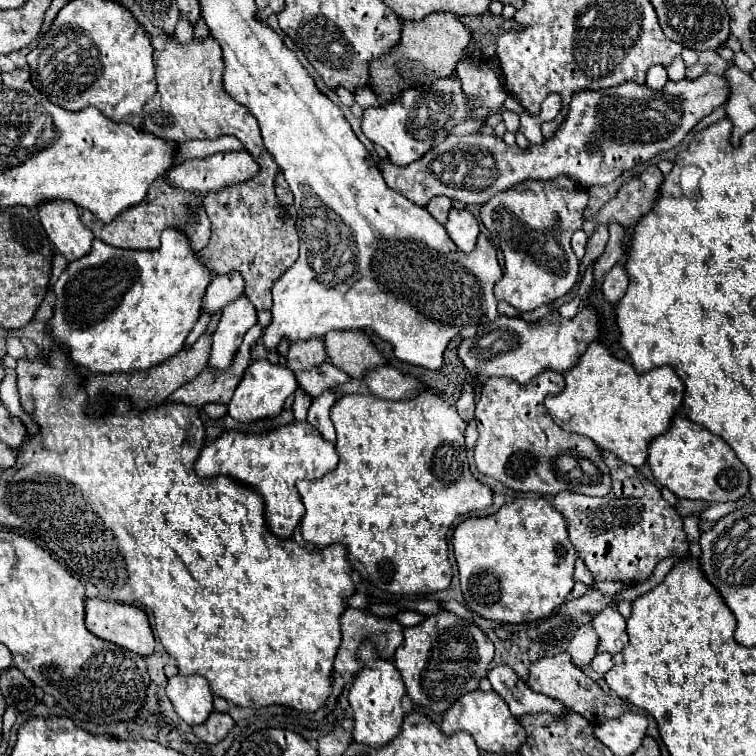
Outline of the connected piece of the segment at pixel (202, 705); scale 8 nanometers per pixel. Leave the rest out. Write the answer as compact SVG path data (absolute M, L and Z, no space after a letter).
M177 674L169 678L167 696L171 698L177 714L191 726L203 724L213 712L213 694L203 676Z

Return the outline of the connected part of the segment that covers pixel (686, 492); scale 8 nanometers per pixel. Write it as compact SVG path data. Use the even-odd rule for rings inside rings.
M675 416L669 432L649 444L647 464L651 466L655 480L661 486L669 488L677 498L737 502L749 488L749 472L739 462L735 452L725 444L725 440L713 436L703 426L691 422L685 416Z

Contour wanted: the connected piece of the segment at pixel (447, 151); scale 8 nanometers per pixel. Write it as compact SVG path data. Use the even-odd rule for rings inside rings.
M709 72L697 80L667 82L661 92L645 84L621 84L599 92L577 92L571 100L567 120L543 146L531 144L529 150L521 150L519 146L507 146L493 134L447 136L415 164L395 166L383 160L379 168L395 192L419 206L425 206L433 196L447 196L463 204L481 206L497 192L505 192L529 178L551 180L555 176L569 176L585 188L609 184L625 170L675 148L701 118L709 116L719 104L725 104L727 98L729 84L725 76Z

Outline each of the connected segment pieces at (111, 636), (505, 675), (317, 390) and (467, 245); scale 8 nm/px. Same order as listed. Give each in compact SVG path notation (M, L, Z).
M89 598L85 602L87 606L87 614L85 614L85 622L87 622L87 628L107 640L107 642L115 642L139 656L149 656L153 654L153 648L155 648L155 636L151 632L151 626L149 626L149 618L147 614L137 608L137 606L131 606L131 604L121 604L121 602L109 602L109 600L99 600L99 598Z
M509 666L491 668L487 678L493 686L493 692L505 700L513 716L523 716L531 712L551 712L553 716L561 716L563 712L567 712L563 704L549 700L549 696L531 692L531 688L527 688L525 682L521 682Z
M321 364L319 368L313 370L303 370L303 372L295 372L295 378L299 382L299 386L313 398L317 398L319 394L323 394L325 390L337 386L337 384L345 384L351 380L351 376L343 370L339 370L333 364Z
M453 208L449 212L449 220L445 224L445 230L447 230L449 238L463 252L471 252L475 248L477 236L479 236L479 222L477 222L477 218L469 210Z

